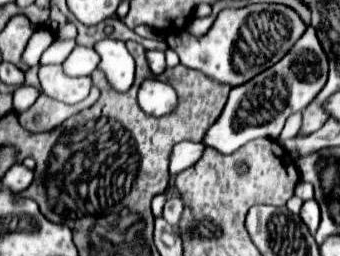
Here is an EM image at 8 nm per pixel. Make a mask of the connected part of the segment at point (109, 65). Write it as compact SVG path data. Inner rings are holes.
M104 38L94 44L94 50L100 54L98 68L106 74L108 84L116 92L126 92L134 82L134 58L126 50L122 40Z

